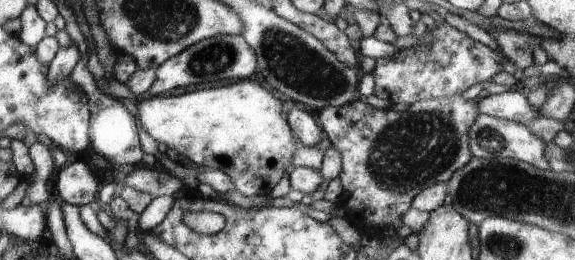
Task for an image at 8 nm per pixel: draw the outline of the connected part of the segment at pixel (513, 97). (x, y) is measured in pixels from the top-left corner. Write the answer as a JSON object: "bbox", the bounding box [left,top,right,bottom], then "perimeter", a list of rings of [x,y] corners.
{"bbox":[475,88,540,124],"perimeter":[[[513,88],[501,94],[490,94],[485,98],[478,97],[475,102],[479,113],[489,116],[506,118],[524,124],[540,118],[539,109],[530,105],[526,90],[523,88]]]}

